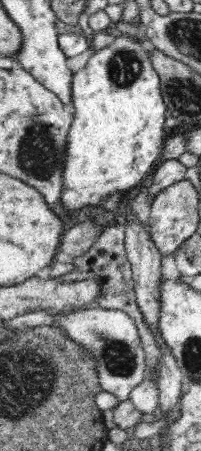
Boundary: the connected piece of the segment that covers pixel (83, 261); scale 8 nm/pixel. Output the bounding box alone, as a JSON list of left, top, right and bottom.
[59,222,161,367]

